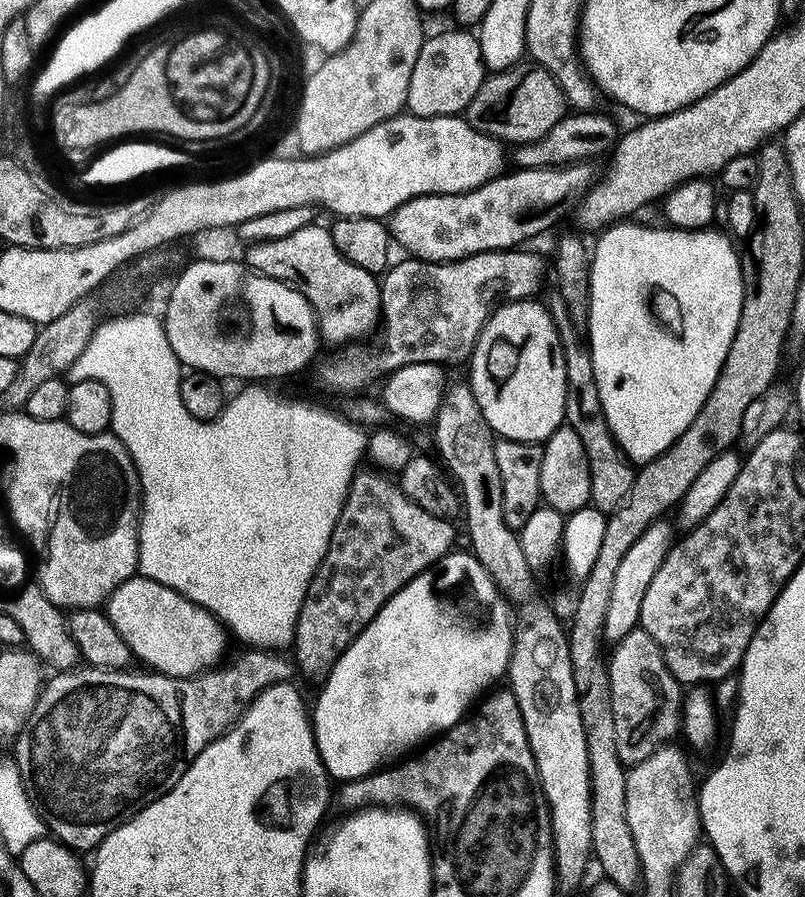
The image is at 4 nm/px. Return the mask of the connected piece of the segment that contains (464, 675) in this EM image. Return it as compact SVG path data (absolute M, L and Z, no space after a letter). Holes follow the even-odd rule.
M453 550L442 557L435 568L418 574L406 586L402 586L402 590L398 590L398 594L389 598L382 606L382 610L378 610L378 614L370 622L370 626L366 626L366 630L362 630L362 634L358 634L358 638L354 638L354 642L345 650L342 658L338 658L338 662L332 667L330 674L324 677L322 681L324 689L321 690L320 697L316 700L316 708L314 704L310 712L312 732L316 736L318 754L333 781L352 780L352 782L359 782L364 776L369 776L371 772L378 772L381 768L407 757L409 753L419 749L425 742L431 741L437 734L448 731L459 720L463 720L469 709L493 687L491 684L499 676L501 679L507 673L512 653L514 608L512 612L511 606L500 597L499 591L501 589L496 581L492 580L490 574L486 572L482 563L471 551ZM460 588L465 588L469 598L484 611L481 616L460 616Z

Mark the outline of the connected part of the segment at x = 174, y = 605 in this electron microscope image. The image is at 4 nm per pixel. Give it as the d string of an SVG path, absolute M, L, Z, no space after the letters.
M137 574L119 584L108 596L106 615L114 630L122 634L122 642L130 646L133 657L163 676L196 676L225 659L230 636L215 614L148 576Z

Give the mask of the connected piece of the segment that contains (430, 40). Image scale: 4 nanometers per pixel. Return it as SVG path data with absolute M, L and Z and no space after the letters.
M464 28L429 35L419 51L407 87L407 111L418 117L455 116L465 113L488 75L479 37Z

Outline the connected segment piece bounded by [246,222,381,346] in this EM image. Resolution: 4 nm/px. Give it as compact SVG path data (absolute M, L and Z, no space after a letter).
M319 223L306 225L304 229L296 230L286 237L277 240L262 240L247 245L248 257L246 263L253 272L259 272L261 276L269 276L280 280L296 288L312 304L312 311L316 314L316 326L321 341L328 344L340 344L336 346L347 346L353 342L365 339L364 335L372 327L381 323L380 318L380 280L373 273L354 266L334 246L334 238L327 227L319 228Z

